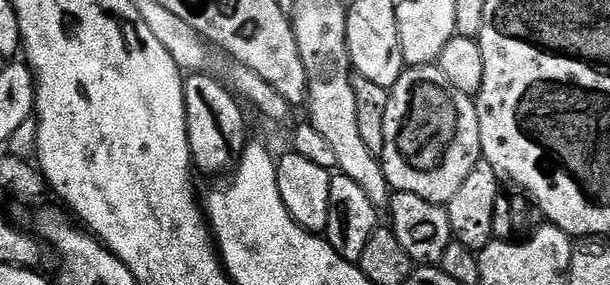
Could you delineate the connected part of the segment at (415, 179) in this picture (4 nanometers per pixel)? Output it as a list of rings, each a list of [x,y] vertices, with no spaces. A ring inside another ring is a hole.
[[[419,64],[406,67],[401,77],[395,82],[393,88],[388,89],[388,93],[387,114],[383,114],[383,150],[379,159],[381,161],[381,169],[385,171],[385,177],[387,178],[390,189],[393,192],[419,194],[419,198],[427,198],[427,202],[431,202],[432,204],[448,205],[449,200],[455,198],[459,186],[463,186],[463,182],[467,179],[467,174],[471,174],[471,170],[475,170],[477,163],[483,159],[481,143],[479,142],[479,114],[477,113],[474,97],[463,94],[463,90],[458,90],[447,79],[447,74],[443,74],[440,66],[434,66],[432,64]]]

